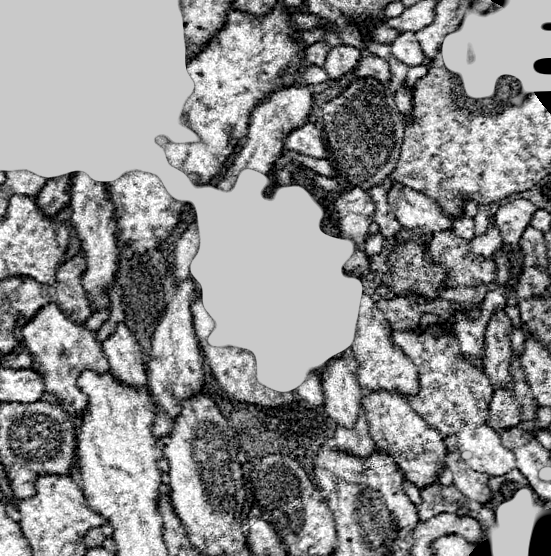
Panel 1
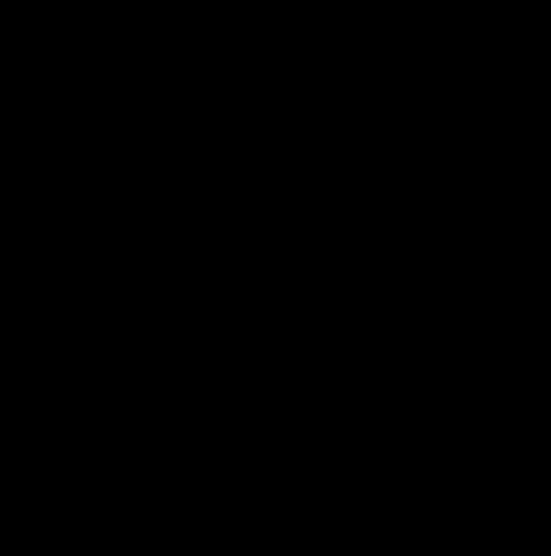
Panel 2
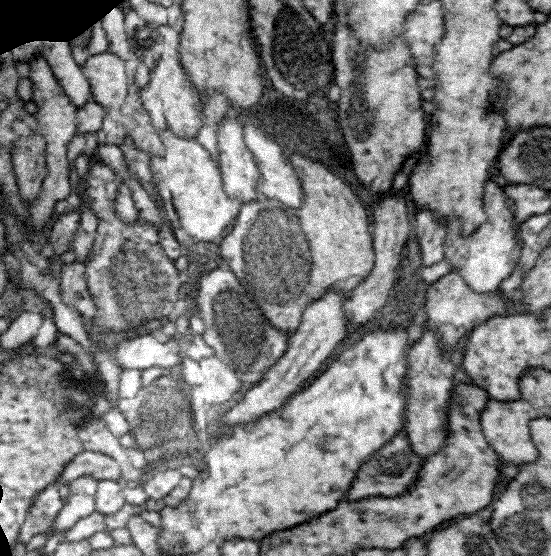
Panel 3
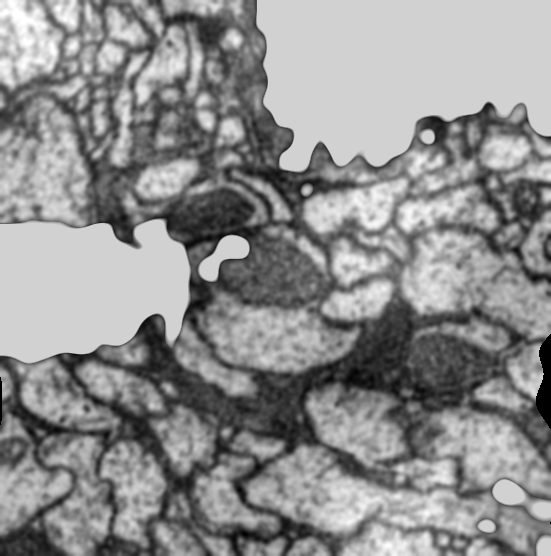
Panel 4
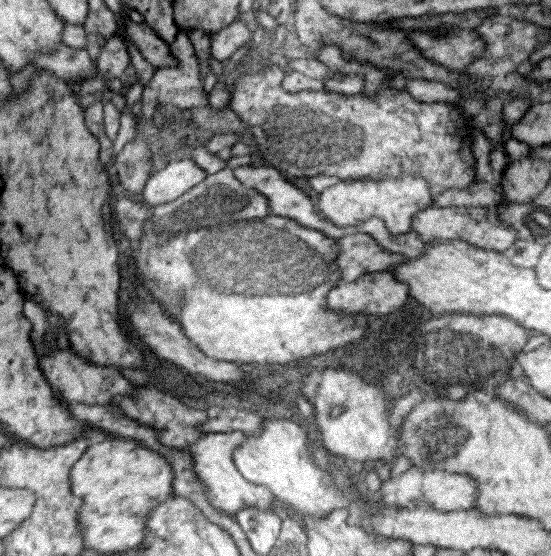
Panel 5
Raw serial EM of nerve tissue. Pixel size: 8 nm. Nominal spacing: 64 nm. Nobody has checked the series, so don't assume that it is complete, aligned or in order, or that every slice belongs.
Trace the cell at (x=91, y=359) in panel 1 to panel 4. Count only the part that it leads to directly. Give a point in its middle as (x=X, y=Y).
(x=219, y=507)

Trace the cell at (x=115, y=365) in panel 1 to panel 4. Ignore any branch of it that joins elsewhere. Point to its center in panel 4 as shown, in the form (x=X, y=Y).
(x=264, y=447)

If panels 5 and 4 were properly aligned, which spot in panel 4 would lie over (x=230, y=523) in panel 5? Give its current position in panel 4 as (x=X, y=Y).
(x=214, y=544)

